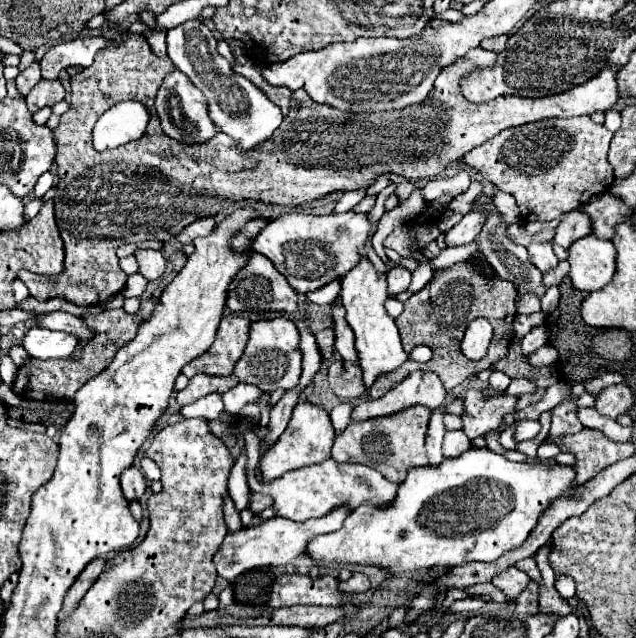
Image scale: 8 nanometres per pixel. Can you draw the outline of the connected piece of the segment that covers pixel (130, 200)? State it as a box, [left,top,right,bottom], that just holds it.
[19,35,619,307]

